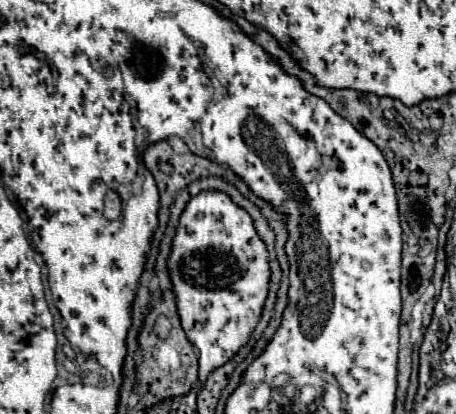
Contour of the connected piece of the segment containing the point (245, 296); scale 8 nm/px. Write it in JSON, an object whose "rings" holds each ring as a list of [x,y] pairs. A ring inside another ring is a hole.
{"rings":[[[207,190],[185,206],[171,242],[169,276],[181,326],[199,352],[199,386],[215,368],[237,354],[259,322],[269,284],[267,256],[251,216],[235,206],[227,194]]]}

